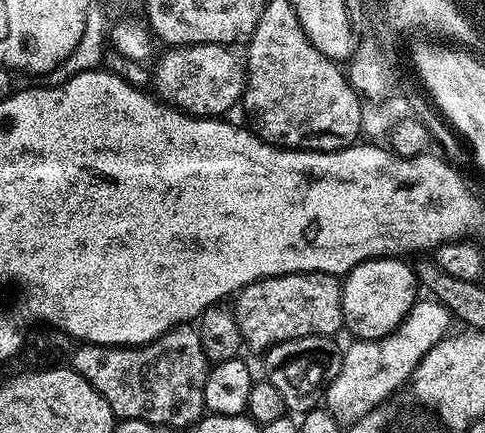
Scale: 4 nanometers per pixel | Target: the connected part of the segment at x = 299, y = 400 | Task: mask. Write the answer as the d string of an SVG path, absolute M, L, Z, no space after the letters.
M306 336L286 340L267 349L262 357L267 367L265 379L277 386L281 398L285 398L288 413L302 414L316 407L324 395L325 385L337 378L343 365L344 349L338 348L335 342L330 336Z

